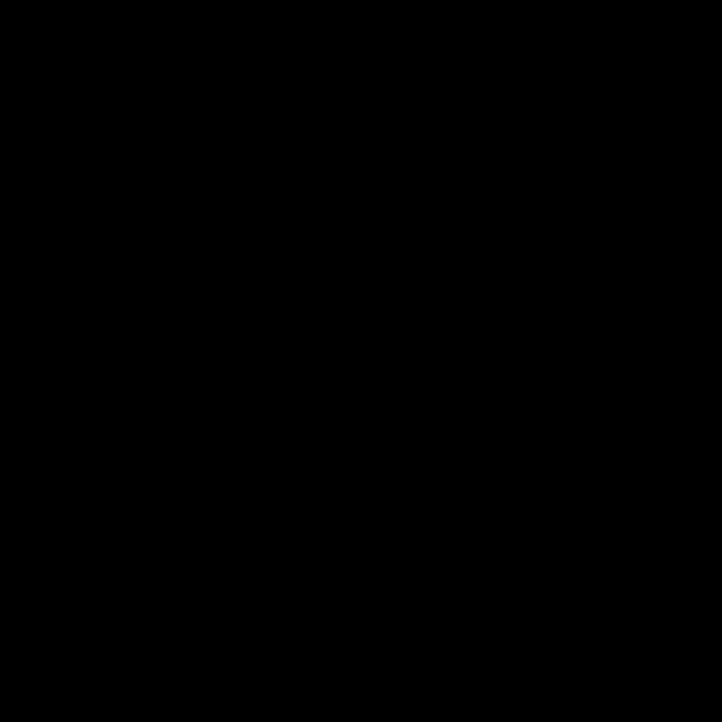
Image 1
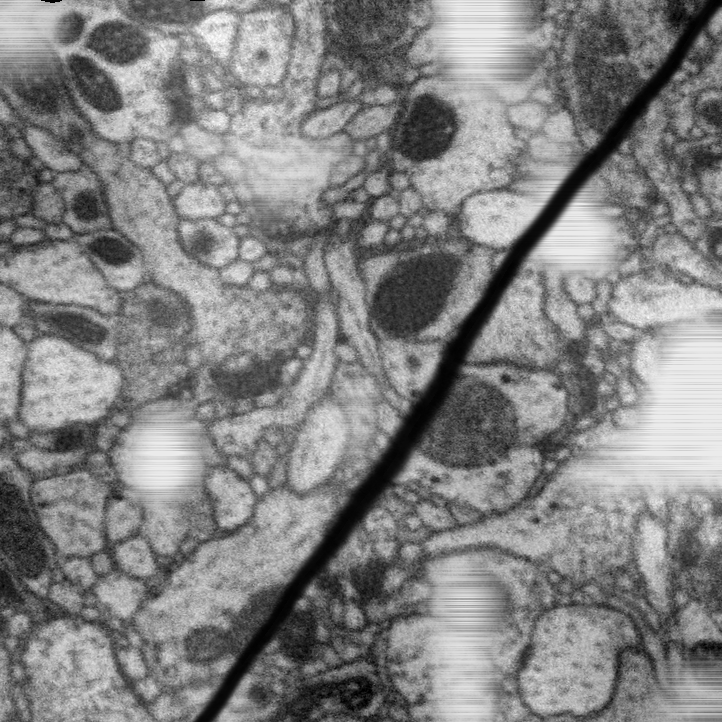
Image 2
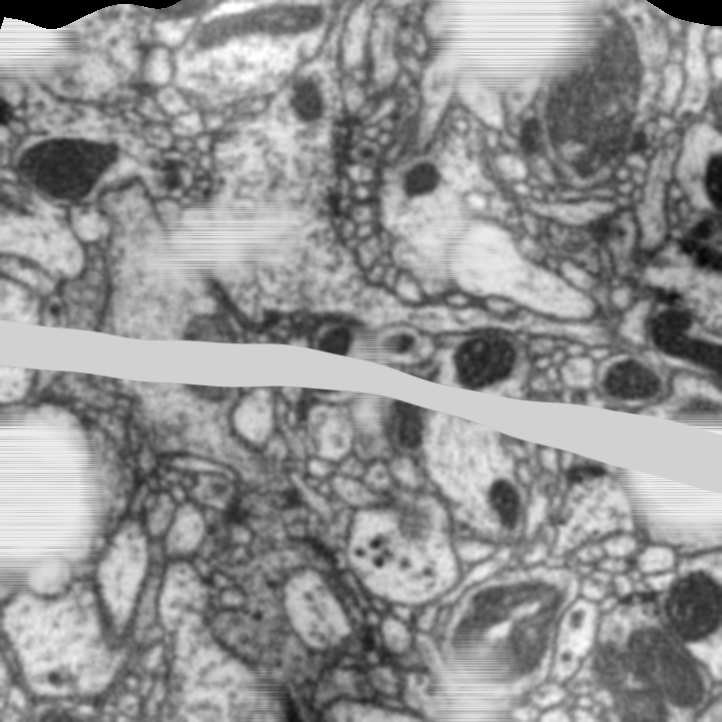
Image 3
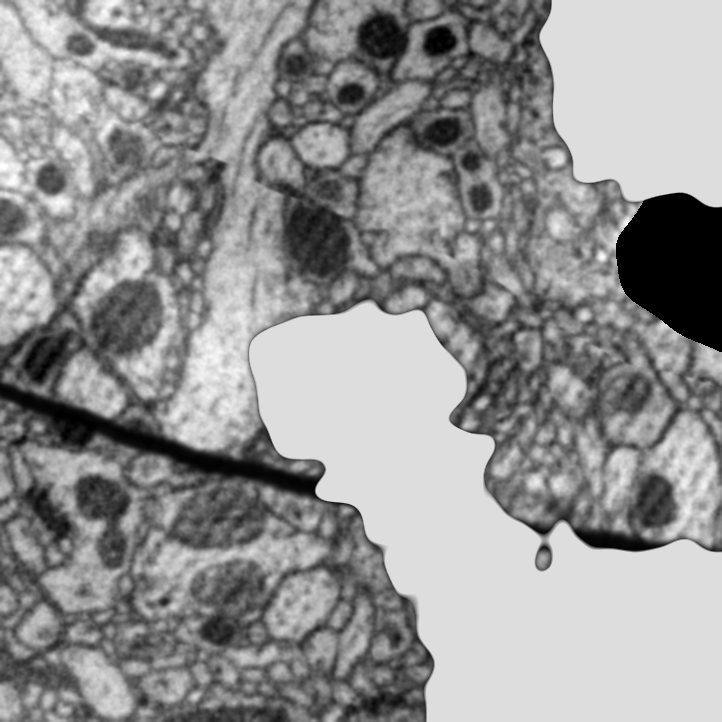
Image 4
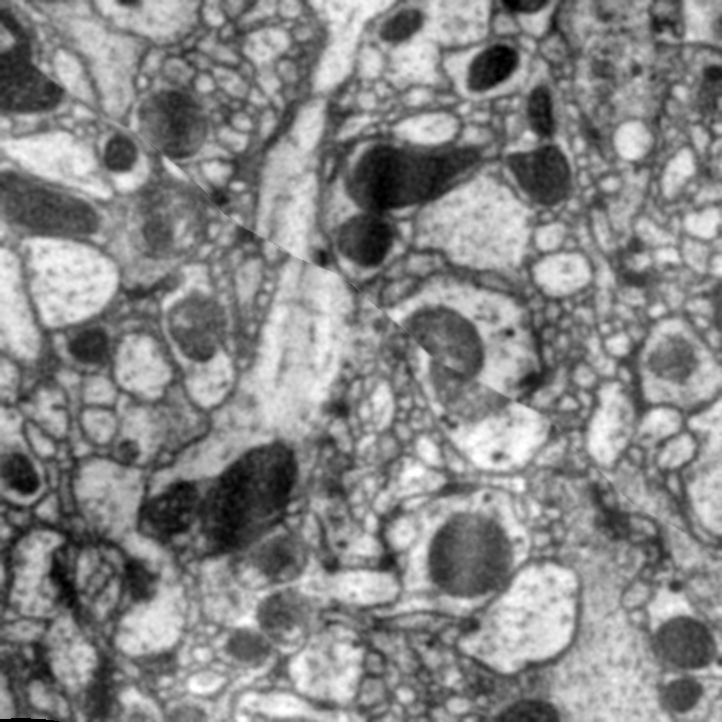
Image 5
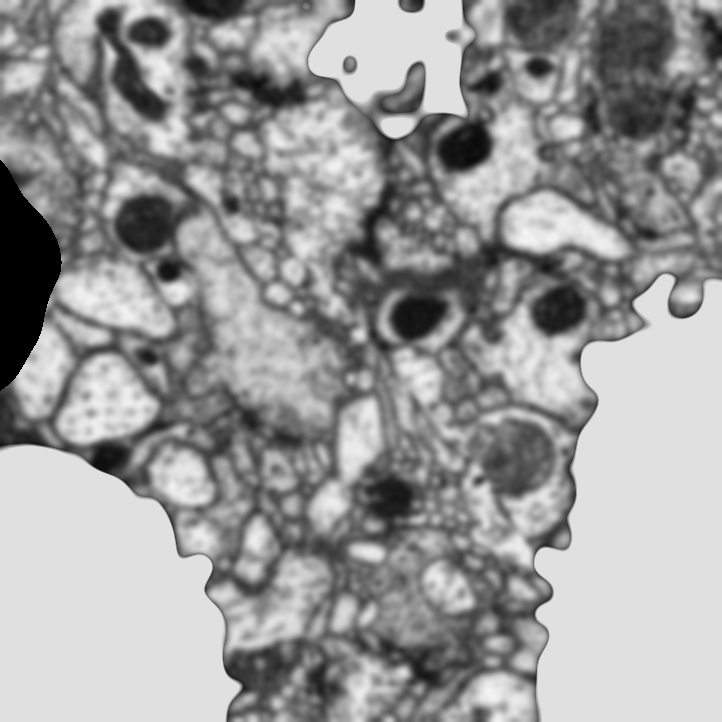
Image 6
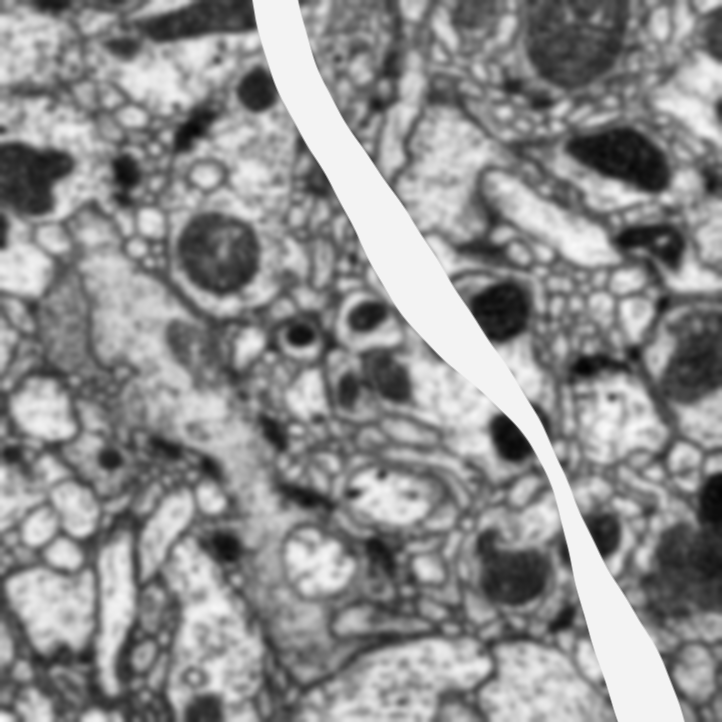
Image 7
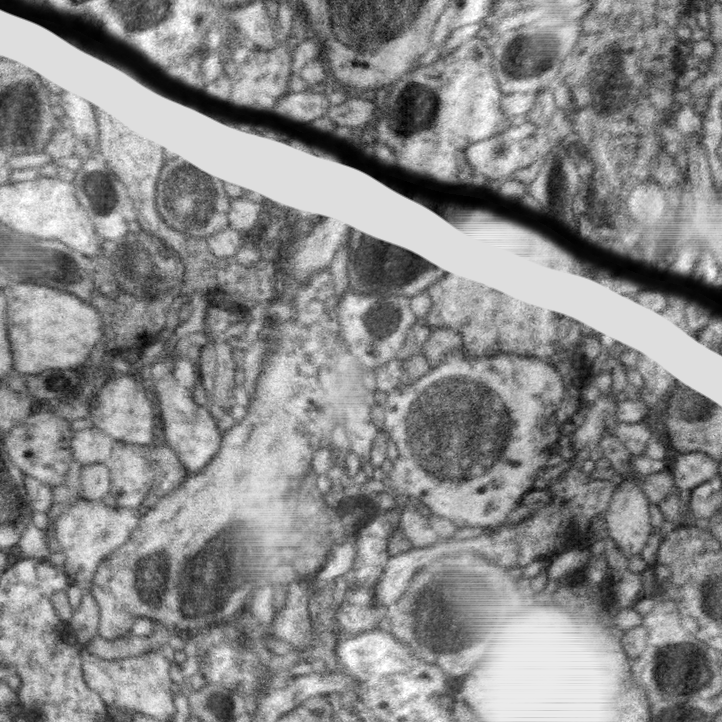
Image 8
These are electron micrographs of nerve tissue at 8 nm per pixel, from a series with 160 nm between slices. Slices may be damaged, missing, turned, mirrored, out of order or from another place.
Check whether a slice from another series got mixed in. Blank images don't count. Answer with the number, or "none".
none

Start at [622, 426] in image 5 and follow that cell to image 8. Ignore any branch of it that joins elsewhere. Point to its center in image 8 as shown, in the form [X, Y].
[628, 521]

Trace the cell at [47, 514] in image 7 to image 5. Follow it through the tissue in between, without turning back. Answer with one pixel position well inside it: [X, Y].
[99, 390]

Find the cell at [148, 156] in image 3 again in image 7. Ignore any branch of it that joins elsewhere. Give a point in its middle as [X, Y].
[45, 160]

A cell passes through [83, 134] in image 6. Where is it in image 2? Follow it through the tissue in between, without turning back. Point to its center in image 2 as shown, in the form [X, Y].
[54, 154]

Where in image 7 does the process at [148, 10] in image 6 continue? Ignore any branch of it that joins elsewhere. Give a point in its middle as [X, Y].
[8, 37]

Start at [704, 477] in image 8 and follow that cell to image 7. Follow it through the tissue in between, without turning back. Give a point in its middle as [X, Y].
[682, 456]

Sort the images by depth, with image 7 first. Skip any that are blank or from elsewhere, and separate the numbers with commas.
7, 3, 6, 2, 8, 5, 4

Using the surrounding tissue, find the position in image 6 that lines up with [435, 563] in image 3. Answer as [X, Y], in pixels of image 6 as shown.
[540, 497]

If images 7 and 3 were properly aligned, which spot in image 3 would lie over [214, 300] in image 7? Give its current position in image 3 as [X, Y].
[245, 305]

